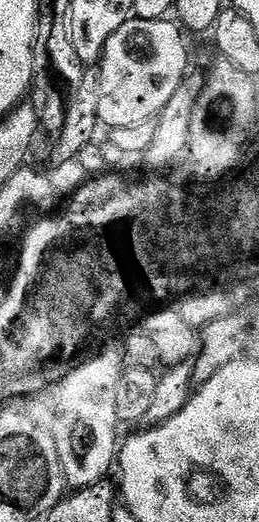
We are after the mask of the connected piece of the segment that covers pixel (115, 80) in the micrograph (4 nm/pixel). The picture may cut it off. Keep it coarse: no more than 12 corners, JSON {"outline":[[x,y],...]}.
{"outline":[[132,19],[99,70],[108,129],[155,120],[187,72],[174,19]]}

